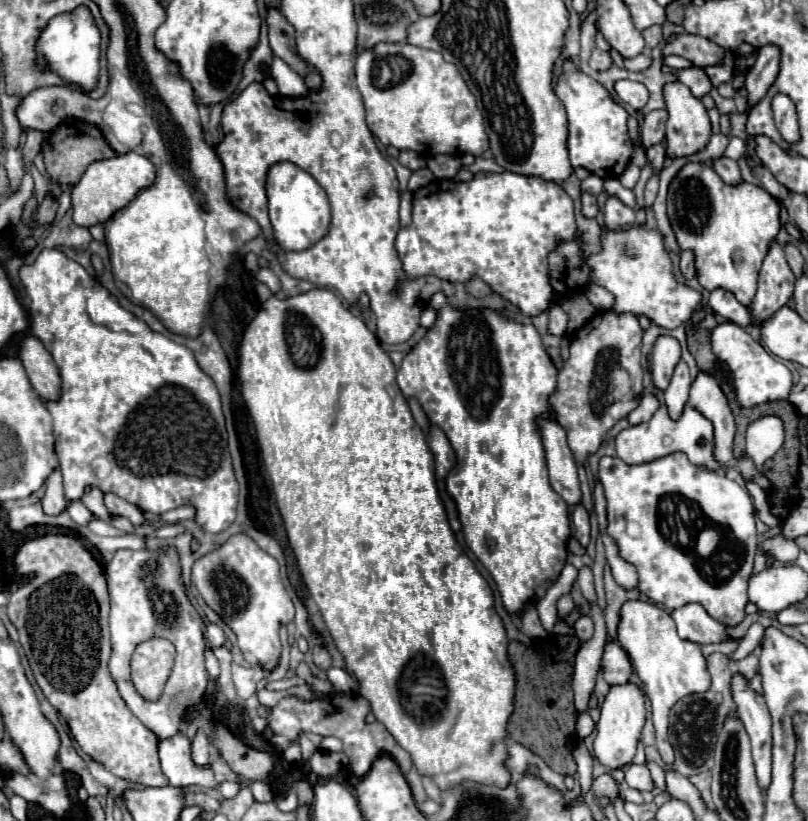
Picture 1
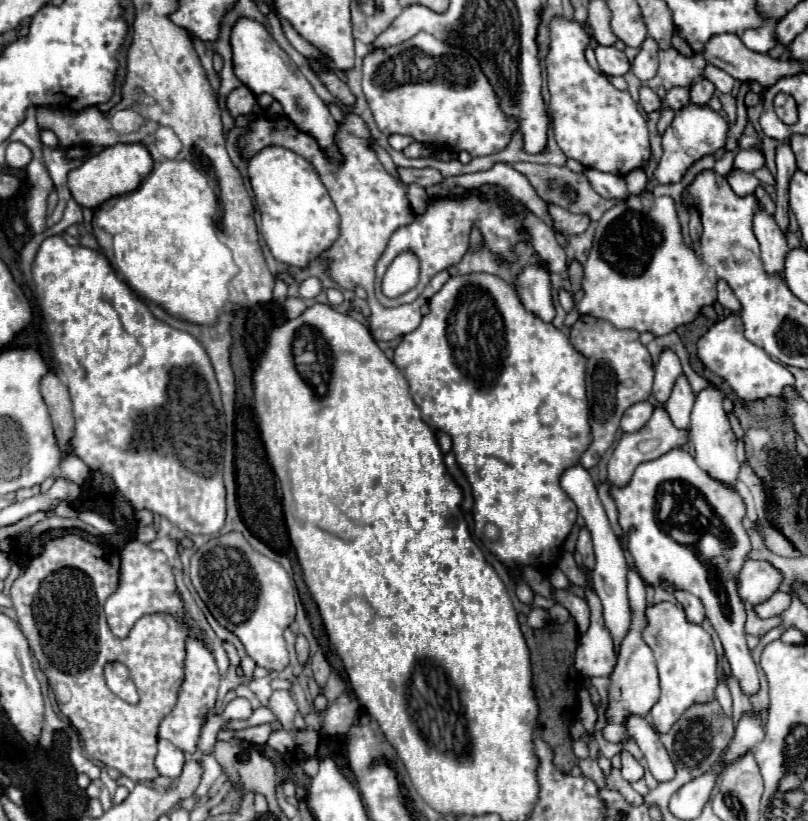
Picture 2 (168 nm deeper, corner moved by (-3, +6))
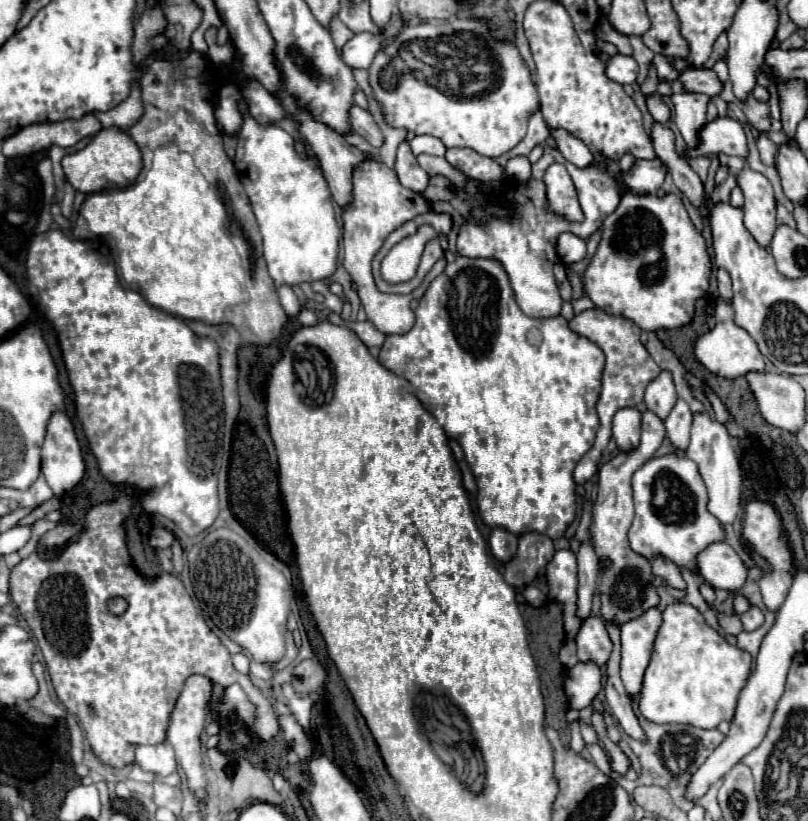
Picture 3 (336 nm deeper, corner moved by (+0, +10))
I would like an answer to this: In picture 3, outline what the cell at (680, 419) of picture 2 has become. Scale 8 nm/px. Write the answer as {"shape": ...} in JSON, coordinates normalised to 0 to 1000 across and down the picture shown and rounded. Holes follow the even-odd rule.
{"shape":[[[838,487],[835,497],[830,499],[830,504],[823,512],[823,526],[828,538],[838,546],[838,548],[850,548],[853,543],[853,524],[855,524],[855,514],[858,514],[858,504],[850,495],[850,490]]]}

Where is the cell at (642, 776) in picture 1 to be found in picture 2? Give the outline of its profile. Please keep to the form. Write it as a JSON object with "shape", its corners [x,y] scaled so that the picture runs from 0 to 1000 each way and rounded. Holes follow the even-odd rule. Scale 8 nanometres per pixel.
{"shape":[[[770,914],[770,948],[777,952],[790,952],[797,945],[795,931],[775,914]]]}

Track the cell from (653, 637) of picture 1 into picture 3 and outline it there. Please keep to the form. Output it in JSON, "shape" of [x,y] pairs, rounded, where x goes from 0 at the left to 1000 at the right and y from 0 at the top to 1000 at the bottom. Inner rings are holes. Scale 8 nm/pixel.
{"shape":[[[848,733],[830,736],[821,745],[821,760],[811,777],[806,806],[796,823],[796,838],[788,848],[791,867],[811,882],[858,882],[860,887],[887,887],[890,879],[905,879],[915,843],[929,823],[929,797],[902,784],[868,750],[868,745]]]}

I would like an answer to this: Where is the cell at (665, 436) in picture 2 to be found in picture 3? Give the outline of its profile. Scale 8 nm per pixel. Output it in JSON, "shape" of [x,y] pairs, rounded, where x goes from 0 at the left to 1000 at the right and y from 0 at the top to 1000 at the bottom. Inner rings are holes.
{"shape":[[[796,502],[793,507],[793,541],[783,551],[766,551],[764,558],[744,568],[741,572],[741,594],[739,594],[739,609],[734,611],[734,633],[729,641],[731,650],[731,665],[736,667],[736,675],[744,685],[756,685],[741,697],[741,731],[744,731],[744,753],[754,760],[774,760],[778,755],[786,755],[793,750],[793,745],[801,745],[803,741],[811,741],[816,736],[816,724],[808,711],[811,702],[806,697],[806,685],[783,672],[776,660],[776,646],[783,636],[786,619],[783,619],[783,604],[781,604],[781,580],[783,575],[796,568],[808,551],[818,543],[823,533],[823,519],[808,502]]]}

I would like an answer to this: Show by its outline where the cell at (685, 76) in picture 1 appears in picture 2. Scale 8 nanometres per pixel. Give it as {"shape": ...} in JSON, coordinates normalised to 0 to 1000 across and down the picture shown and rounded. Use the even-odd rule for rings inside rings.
{"shape":[[[871,95],[871,97],[866,97],[866,100],[861,100],[861,102],[854,105],[854,122],[859,127],[876,127],[876,122],[884,114],[884,110],[886,110],[884,102]]]}

